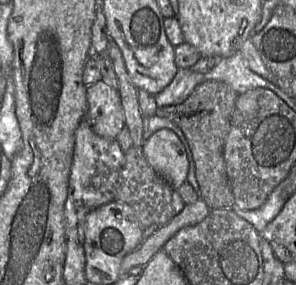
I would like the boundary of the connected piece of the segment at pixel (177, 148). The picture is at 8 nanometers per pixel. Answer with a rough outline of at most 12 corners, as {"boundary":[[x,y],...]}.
{"boundary":[[163,128],[144,141],[149,165],[174,190],[186,181],[186,151]]}

